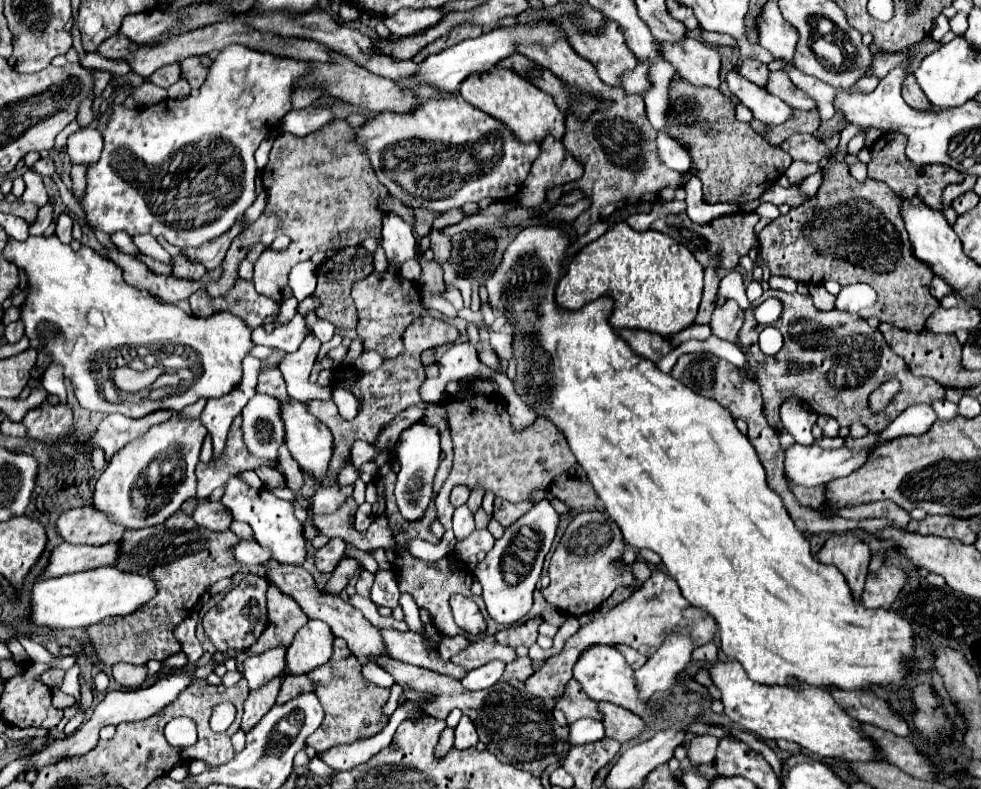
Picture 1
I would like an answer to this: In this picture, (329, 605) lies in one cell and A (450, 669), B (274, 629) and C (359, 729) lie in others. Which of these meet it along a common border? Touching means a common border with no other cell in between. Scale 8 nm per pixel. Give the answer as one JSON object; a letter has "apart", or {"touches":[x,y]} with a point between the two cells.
{"A":{"touches":[381,641]},"B":{"touches":[292,599]},"C":{"touches":[348,647]}}

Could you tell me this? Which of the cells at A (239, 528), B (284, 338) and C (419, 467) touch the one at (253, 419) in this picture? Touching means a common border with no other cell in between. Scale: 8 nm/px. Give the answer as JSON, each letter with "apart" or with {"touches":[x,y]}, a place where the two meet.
{"A":"apart","B":"apart","C":"apart"}

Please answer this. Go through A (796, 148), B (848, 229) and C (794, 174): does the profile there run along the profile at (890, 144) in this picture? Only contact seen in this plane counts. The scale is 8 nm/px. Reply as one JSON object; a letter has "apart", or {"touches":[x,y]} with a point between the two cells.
{"A":"apart","B":{"touches":[885,183]},"C":"apart"}

